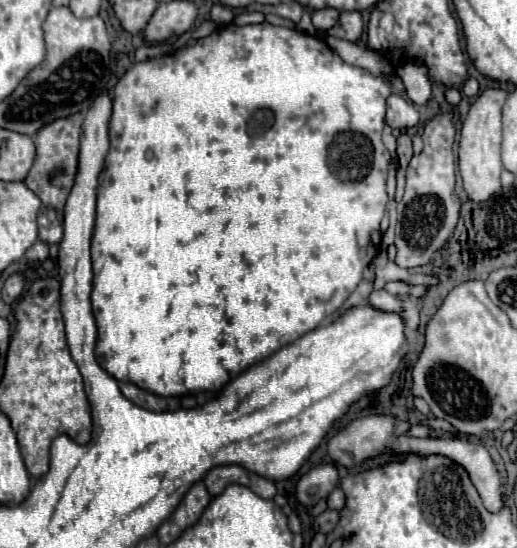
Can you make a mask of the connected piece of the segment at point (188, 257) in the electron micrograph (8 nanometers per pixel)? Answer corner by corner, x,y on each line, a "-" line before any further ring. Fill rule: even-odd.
268,22
252,26
230,24
202,38
198,44
182,48
178,54
134,64
114,88
110,152
98,186
98,210
92,238
92,308
98,326
98,364
116,380
132,382
158,396
184,396
204,390
220,392
248,366
260,364
280,348
318,328
342,304
341,313
352,308
347,306
364,304
372,291
369,291
370,285
360,282
364,269
379,250
380,224
388,206
386,180
392,158
382,144
382,130
386,98
392,94
394,78
398,78
396,72
372,76
364,68
346,64
324,40

